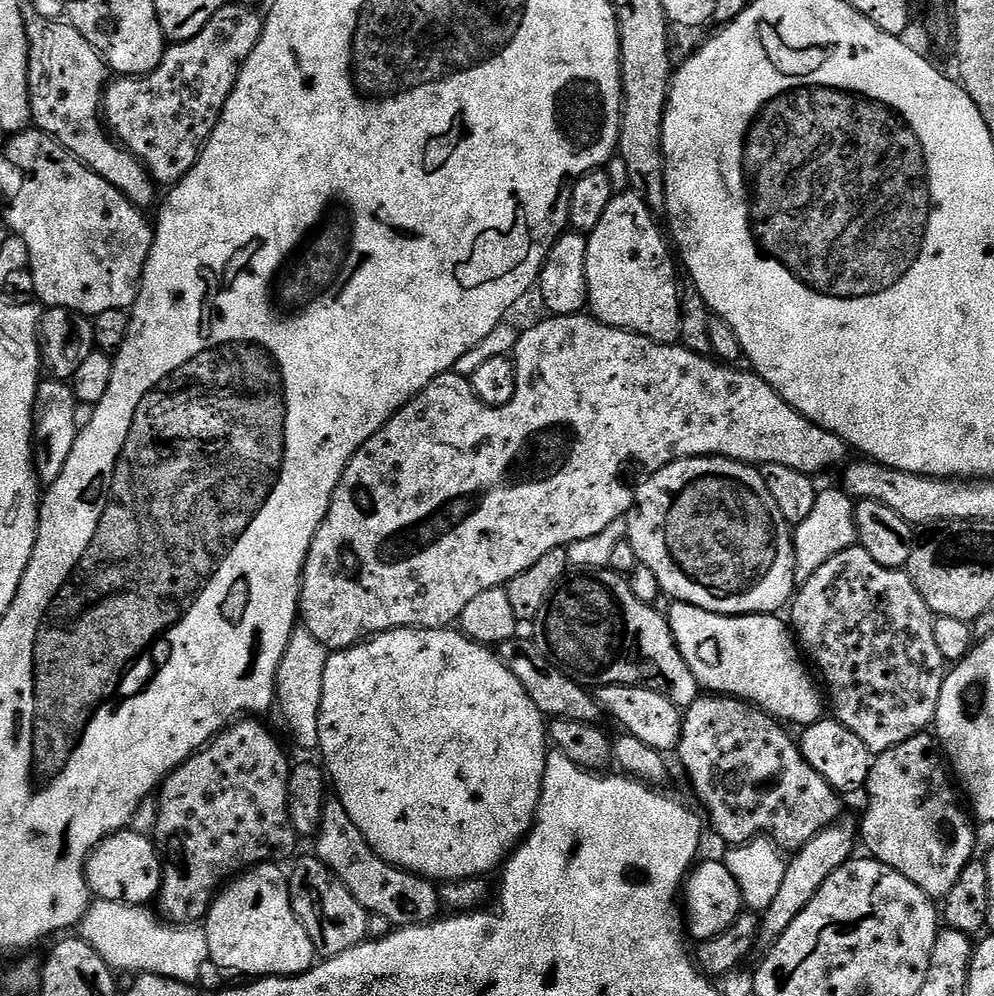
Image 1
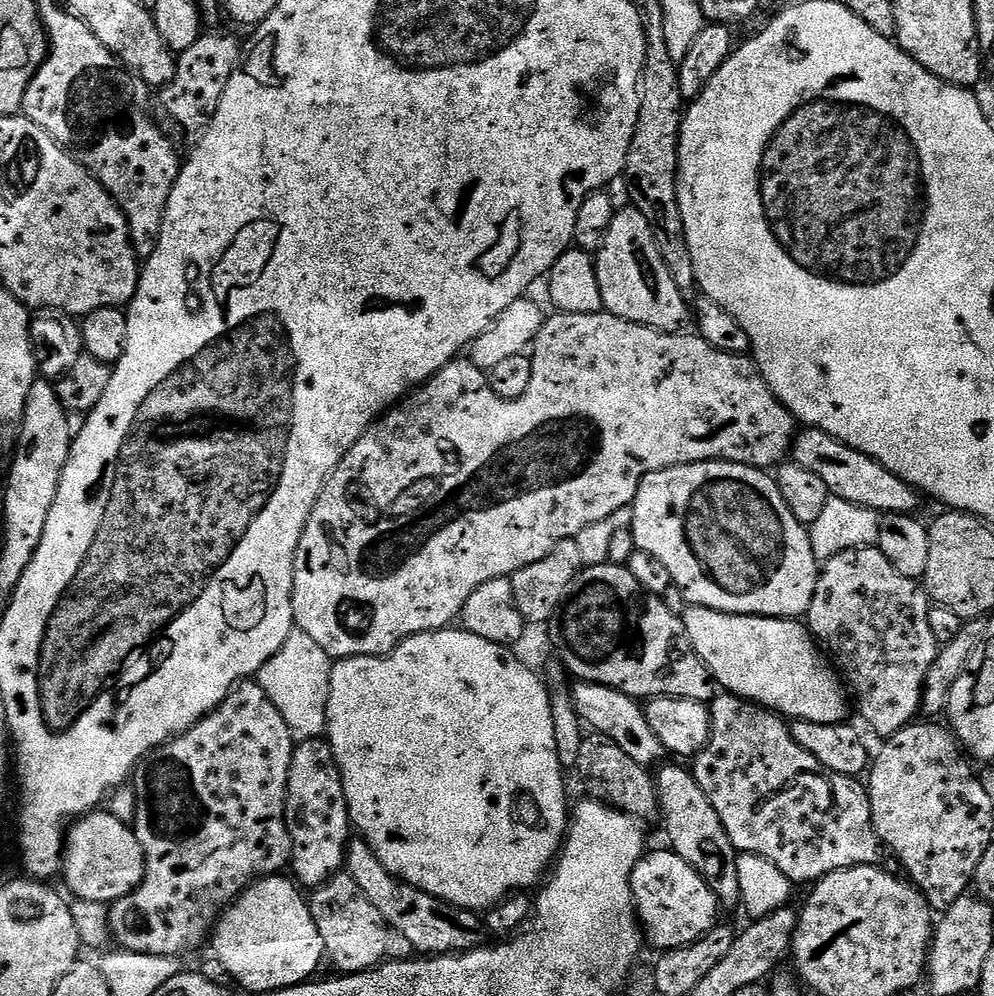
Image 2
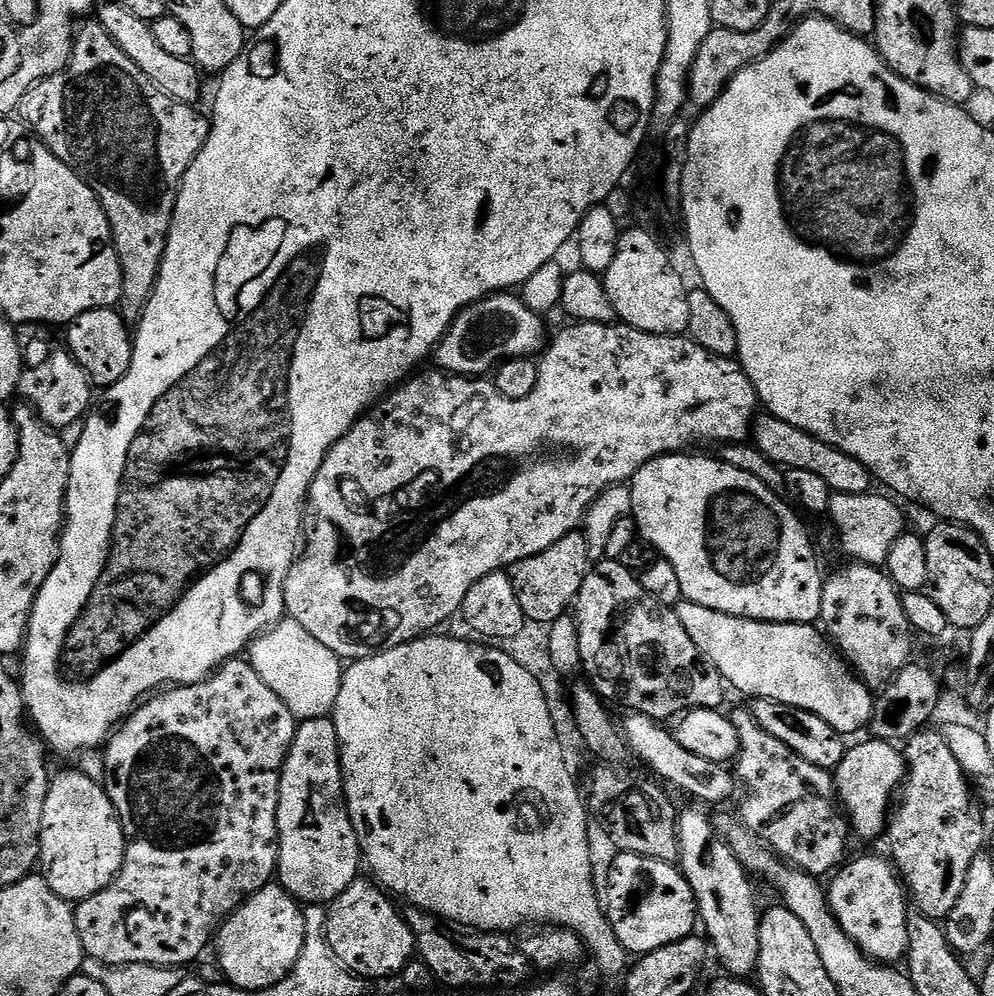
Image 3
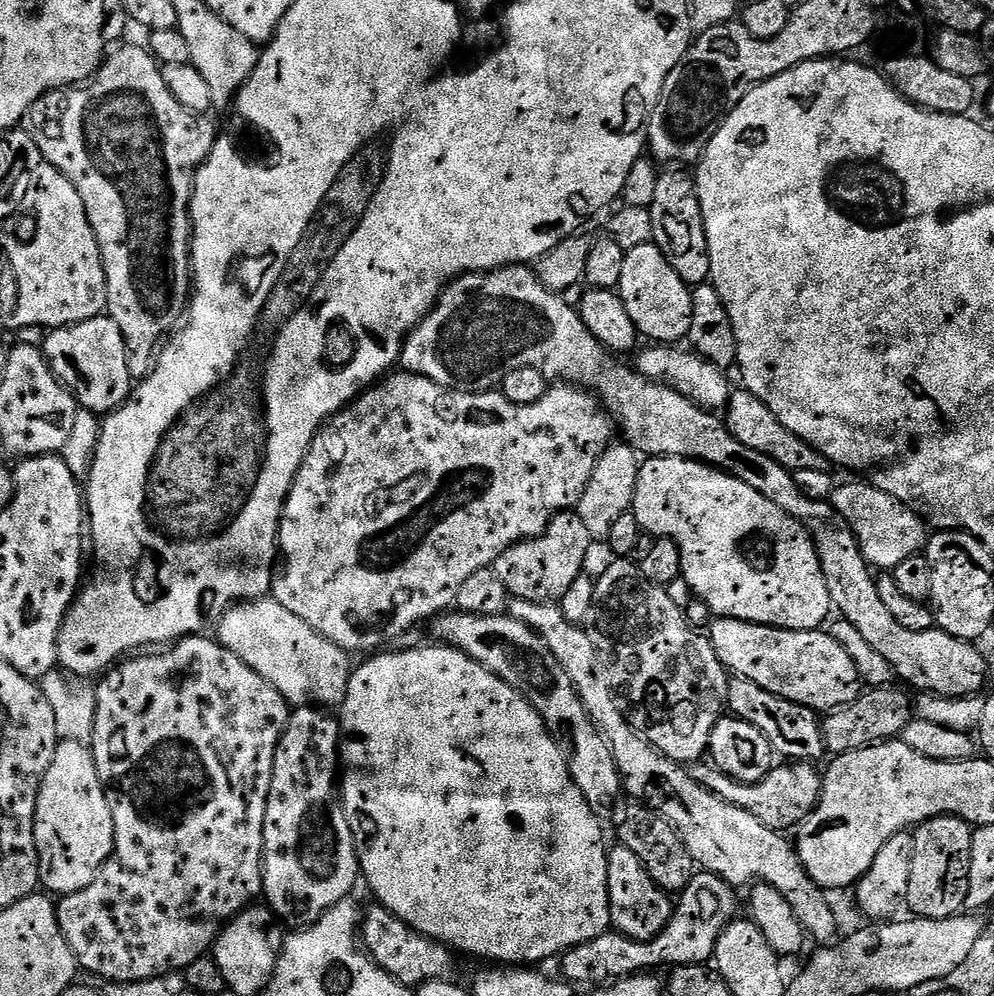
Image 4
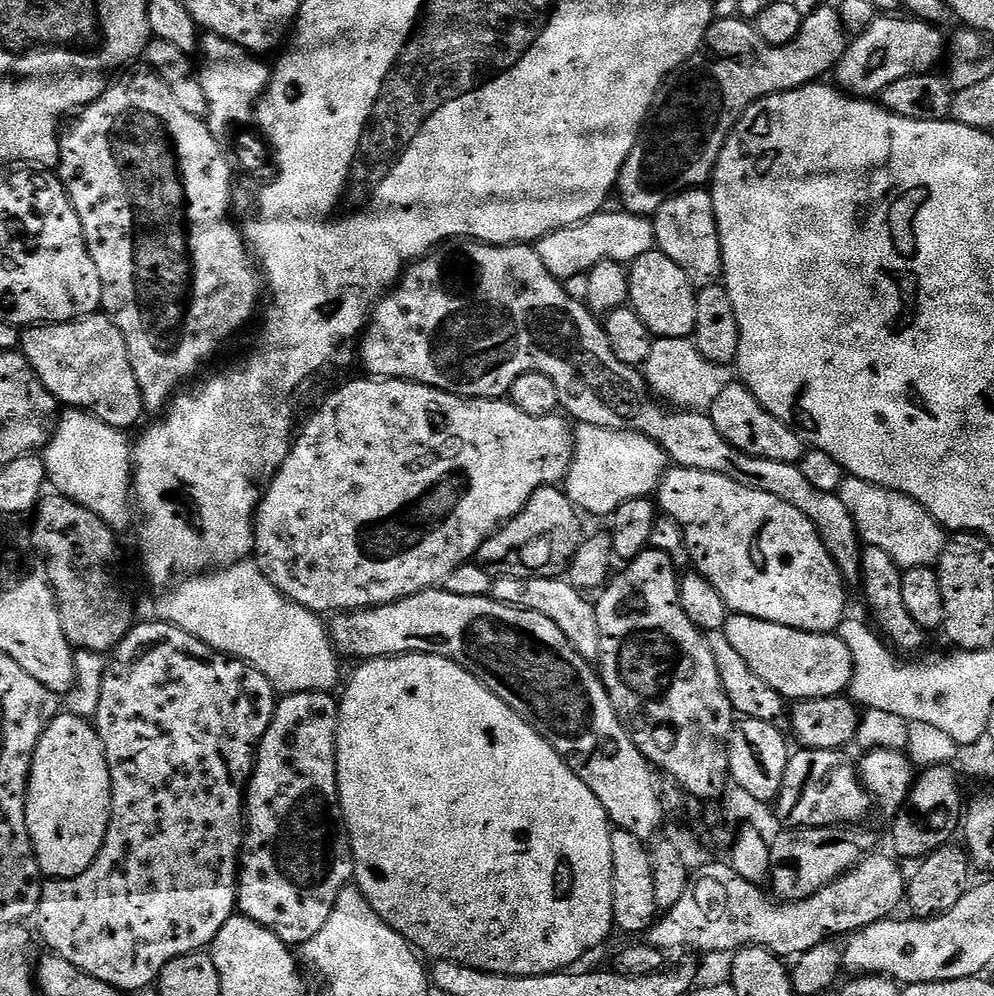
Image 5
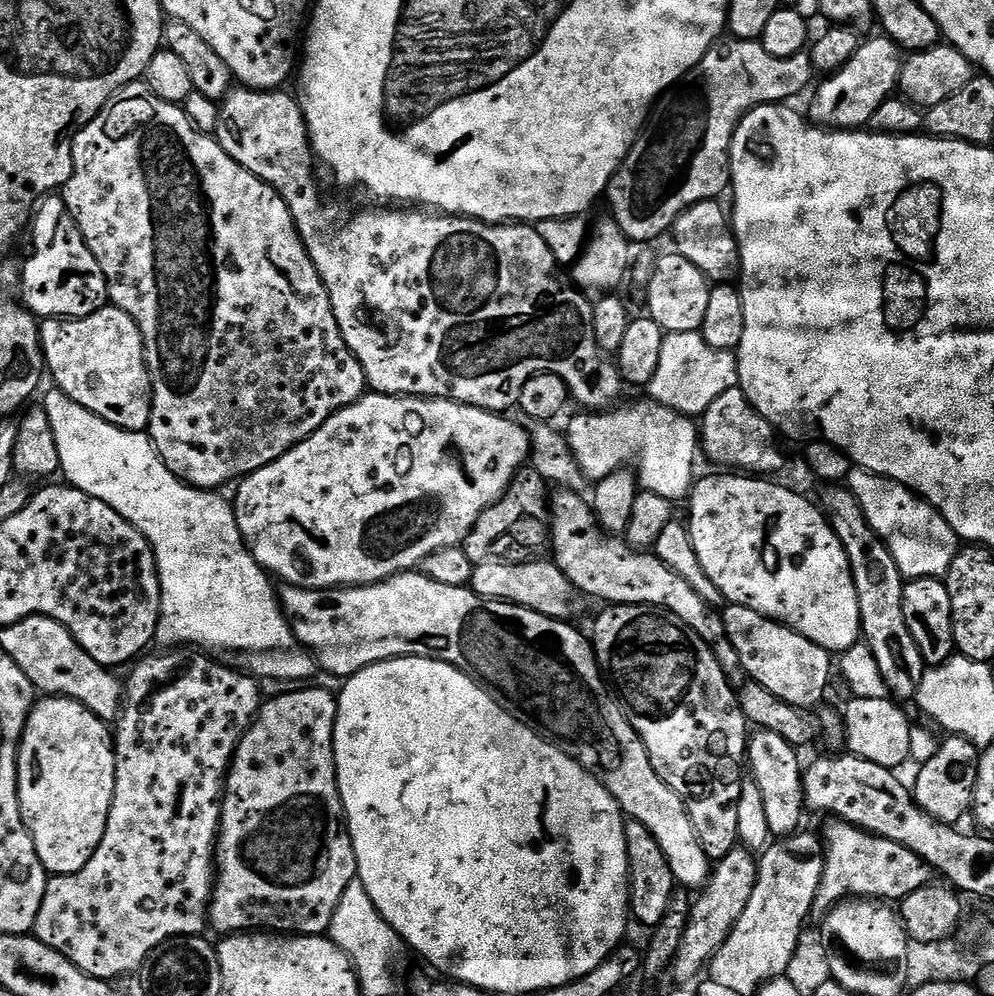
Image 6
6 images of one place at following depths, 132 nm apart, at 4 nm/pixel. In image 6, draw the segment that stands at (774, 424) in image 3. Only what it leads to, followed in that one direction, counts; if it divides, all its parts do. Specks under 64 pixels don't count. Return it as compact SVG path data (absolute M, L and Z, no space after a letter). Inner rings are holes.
M739 386L726 390L715 398L698 424L698 444L703 455L705 452L714 463L721 464L724 467L721 469L724 470L739 470L744 474L772 474L768 472L776 472L784 464L784 452L780 449L780 443L782 440L776 429L754 410L754 406L750 406L746 394Z

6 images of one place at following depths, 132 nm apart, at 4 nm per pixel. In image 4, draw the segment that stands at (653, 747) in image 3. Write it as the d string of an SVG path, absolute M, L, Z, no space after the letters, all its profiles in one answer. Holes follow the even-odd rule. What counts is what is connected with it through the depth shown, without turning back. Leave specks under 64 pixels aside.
M711 762L693 763L690 771L694 782L698 782L703 788L710 790L710 794L746 810L746 814L754 814L754 818L758 818L758 822L777 830L788 830L784 828L792 827L795 829L803 824L804 819L820 800L822 776L818 768L816 772L817 765L812 762L784 762L781 764L784 764L781 768L780 765L773 767L772 771L766 774L766 778L753 784L738 782L734 778L730 778L730 774L726 774Z

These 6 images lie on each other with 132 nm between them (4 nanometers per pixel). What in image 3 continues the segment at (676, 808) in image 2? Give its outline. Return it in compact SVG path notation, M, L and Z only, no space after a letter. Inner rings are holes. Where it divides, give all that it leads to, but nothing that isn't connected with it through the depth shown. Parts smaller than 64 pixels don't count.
M692 806L679 813L676 825L678 826L678 842L680 843L680 859L678 867L683 872L686 882L690 882L690 890L696 899L698 920L710 941L710 948L716 951L720 964L725 968L727 975L732 978L748 978L755 973L758 962L758 930L760 929L761 909L756 909L756 892L752 889L753 881L750 873L738 862L736 855L727 840L720 835L717 825L707 816L705 809Z

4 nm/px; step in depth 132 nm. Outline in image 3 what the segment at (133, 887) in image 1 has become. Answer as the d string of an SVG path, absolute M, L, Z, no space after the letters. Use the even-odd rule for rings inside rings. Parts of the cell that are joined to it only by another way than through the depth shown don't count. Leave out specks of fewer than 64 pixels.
M64 772L61 776L51 777L46 802L42 806L39 867L54 894L69 902L79 902L106 890L106 886L110 886L110 882L114 882L120 872L124 861L124 846L120 815L116 813L116 807L99 779L91 780L84 772Z

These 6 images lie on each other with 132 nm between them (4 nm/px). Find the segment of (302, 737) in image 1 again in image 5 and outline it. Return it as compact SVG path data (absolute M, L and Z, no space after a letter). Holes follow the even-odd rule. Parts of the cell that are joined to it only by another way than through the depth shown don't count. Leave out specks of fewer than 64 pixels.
M241 562L230 568L193 574L165 592L168 593L156 604L161 621L194 634L194 638L225 656L246 661L266 674L277 693L331 693L332 687L341 683L342 660L332 646L325 621L323 624L317 613L282 595L255 563Z

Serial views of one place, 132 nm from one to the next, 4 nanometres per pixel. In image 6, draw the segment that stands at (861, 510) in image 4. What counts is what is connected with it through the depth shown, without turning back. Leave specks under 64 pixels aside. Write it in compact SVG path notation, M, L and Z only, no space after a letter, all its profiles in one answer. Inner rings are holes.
M853 467L846 487L862 506L866 522L870 522L878 538L882 538L888 545L905 581L931 576L947 577L958 551L958 537L956 531L946 522L946 518L942 518L942 514L938 514L936 509L919 496L915 496L906 486L885 476L867 472L865 468Z

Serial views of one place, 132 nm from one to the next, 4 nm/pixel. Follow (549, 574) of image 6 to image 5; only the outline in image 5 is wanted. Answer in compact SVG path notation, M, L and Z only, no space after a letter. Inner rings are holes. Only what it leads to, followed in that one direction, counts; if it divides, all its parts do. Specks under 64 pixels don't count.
M501 575L493 579L490 593L493 600L515 608L525 608L542 614L566 634L568 645L589 662L599 661L602 650L602 634L598 634L598 614L595 603L566 578L559 576Z

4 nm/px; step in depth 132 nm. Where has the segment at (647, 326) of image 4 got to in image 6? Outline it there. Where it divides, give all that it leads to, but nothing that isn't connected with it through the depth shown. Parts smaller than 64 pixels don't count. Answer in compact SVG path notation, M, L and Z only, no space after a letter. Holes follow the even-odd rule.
M675 250L669 252L669 256L664 256L657 264L651 265L646 285L646 315L658 322L658 326L666 334L680 331L699 332L702 321L706 318L706 310L710 307L713 285L693 263L688 262Z

